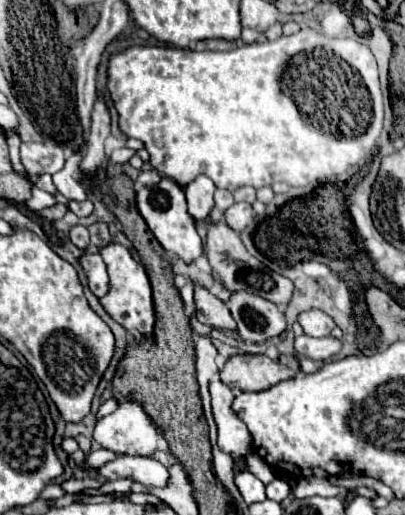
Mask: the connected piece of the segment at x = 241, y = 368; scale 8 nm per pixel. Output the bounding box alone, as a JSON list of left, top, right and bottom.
[220,355,296,391]

